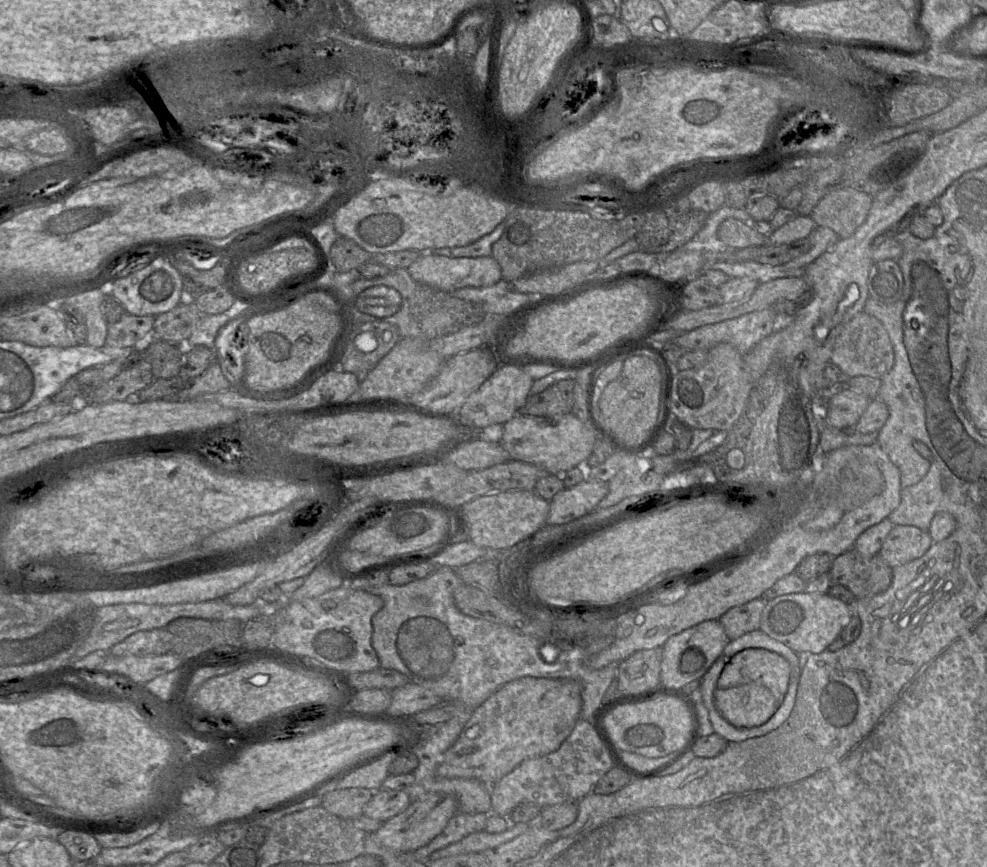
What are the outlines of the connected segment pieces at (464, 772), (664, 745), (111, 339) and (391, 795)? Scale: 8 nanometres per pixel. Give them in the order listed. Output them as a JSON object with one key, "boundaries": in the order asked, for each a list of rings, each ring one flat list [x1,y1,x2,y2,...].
{"boundaries":[[[523,677,508,682,474,709,456,742,442,755,437,767,441,778,465,778,493,785,523,761,560,748,580,718,582,684,572,679]],[[667,696,640,704,618,706,605,717,604,723,619,748,650,758,680,753,692,741,697,727,692,706,685,700]],[[123,312,119,320,108,324,105,345,107,347,135,347,151,337,154,316,135,316]],[[380,789,364,806,363,815,371,819,386,822,405,811,411,804,411,797,404,791]]]}

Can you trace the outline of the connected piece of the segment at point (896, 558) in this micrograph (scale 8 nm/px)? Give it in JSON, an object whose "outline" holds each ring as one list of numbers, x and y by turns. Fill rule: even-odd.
{"outline":[[894,525,879,556,892,568,923,556,934,543,928,531,914,526]]}

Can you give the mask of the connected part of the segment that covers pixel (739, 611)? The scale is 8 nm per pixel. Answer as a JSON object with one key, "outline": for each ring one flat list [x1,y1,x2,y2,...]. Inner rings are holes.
{"outline":[[756,598,746,604,735,606,723,614,718,620,730,640,760,629,762,612,767,605,764,598]]}

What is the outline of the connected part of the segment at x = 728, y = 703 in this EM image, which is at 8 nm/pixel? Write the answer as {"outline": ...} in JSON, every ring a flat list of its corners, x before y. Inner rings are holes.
{"outline":[[747,648,725,665,715,688,714,699,721,716,735,727,765,724,779,709,788,690,790,664,786,658,763,648]]}

